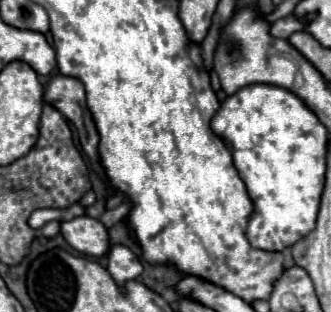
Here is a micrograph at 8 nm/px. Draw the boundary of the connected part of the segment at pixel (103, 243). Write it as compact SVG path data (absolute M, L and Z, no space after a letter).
M88 215L62 221L60 233L72 249L90 257L102 257L110 245L106 227L98 219L92 219Z

